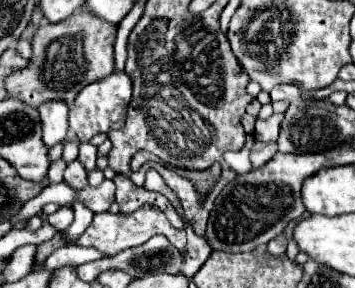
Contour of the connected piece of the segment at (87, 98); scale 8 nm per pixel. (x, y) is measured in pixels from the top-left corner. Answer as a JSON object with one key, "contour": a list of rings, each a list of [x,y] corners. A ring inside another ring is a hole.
{"contour":[[[125,70],[113,72],[109,78],[87,84],[87,88],[79,92],[79,96],[75,98],[69,110],[69,126],[75,132],[75,136],[81,142],[89,142],[95,134],[101,134],[101,132],[107,134],[113,128],[121,128],[125,124],[125,114],[129,108],[131,92],[133,92],[131,88],[133,88],[131,78],[125,74]]]}

